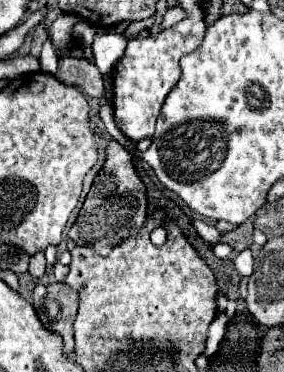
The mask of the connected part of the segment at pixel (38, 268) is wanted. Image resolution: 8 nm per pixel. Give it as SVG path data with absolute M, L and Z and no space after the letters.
M37 252L35 256L31 256L29 274L35 276L35 278L43 278L45 276L45 256L43 256L43 252Z

